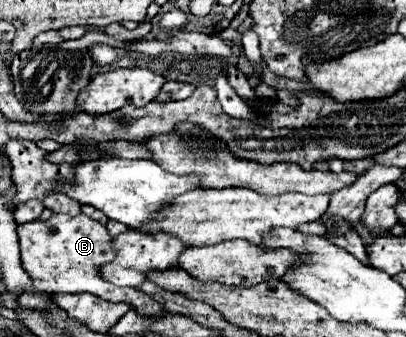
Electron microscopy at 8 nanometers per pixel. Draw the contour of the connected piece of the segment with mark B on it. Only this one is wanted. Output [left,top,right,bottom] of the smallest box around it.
[17,214,163,316]

